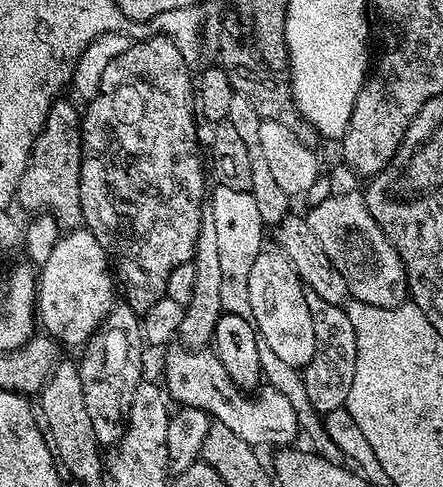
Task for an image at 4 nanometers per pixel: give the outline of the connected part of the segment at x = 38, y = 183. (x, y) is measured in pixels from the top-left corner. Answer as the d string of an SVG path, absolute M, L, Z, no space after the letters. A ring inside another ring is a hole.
M61 97L52 104L40 136L36 138L36 143L32 147L32 162L28 164L20 182L18 203L21 203L26 210L32 211L31 213L50 213L61 228L73 229L79 228L82 223L82 209L80 208L80 158L82 157L80 121L82 115L78 107L76 111L75 105L67 103L66 99Z

